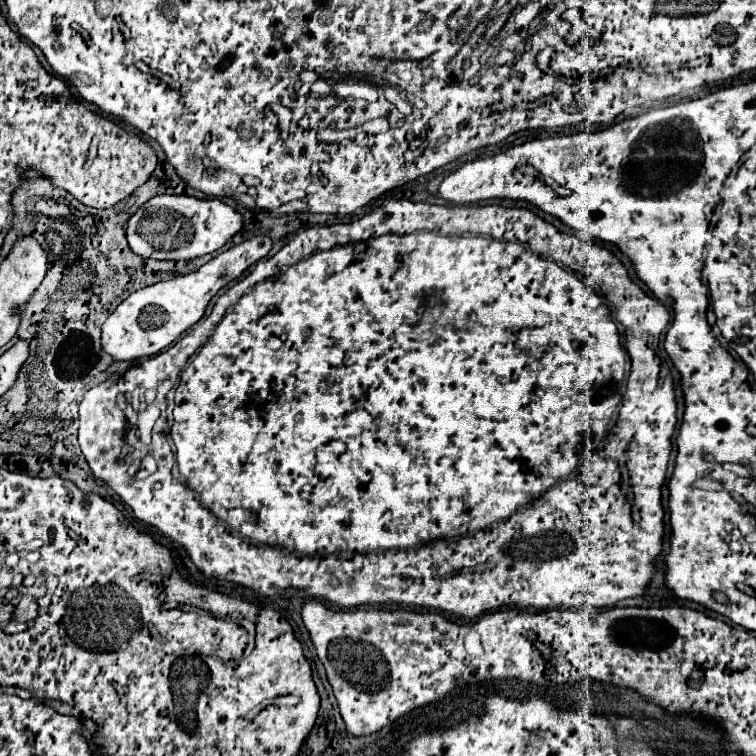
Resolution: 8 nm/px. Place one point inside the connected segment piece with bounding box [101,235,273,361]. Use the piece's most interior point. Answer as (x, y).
(150, 319)

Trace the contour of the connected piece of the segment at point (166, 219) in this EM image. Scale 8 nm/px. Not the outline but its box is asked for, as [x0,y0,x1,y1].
[127,195,241,259]

